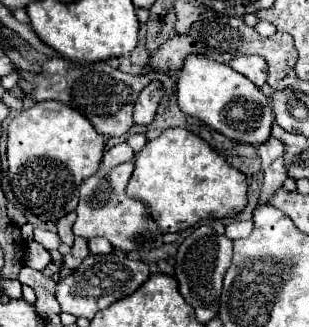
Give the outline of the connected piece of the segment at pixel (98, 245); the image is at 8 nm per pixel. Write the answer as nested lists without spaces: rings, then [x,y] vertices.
[[[93,238],[93,240],[89,240],[89,250],[91,250],[91,254],[107,254],[113,250],[113,246],[103,238]]]

